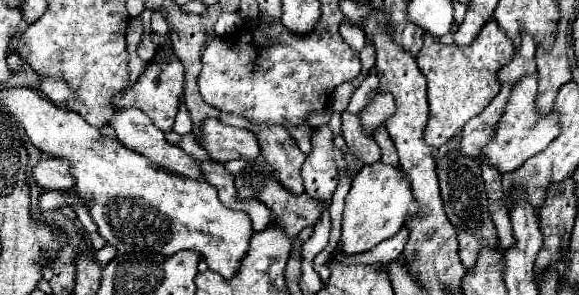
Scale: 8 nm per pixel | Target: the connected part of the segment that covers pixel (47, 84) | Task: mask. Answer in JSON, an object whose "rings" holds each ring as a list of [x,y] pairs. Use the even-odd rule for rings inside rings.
{"rings":[[[40,77],[40,87],[38,87],[38,93],[46,99],[50,99],[52,103],[58,103],[60,107],[66,105],[66,99],[70,97],[76,97],[68,85],[64,85],[64,81],[56,81],[56,79],[50,79],[50,77]]]}

